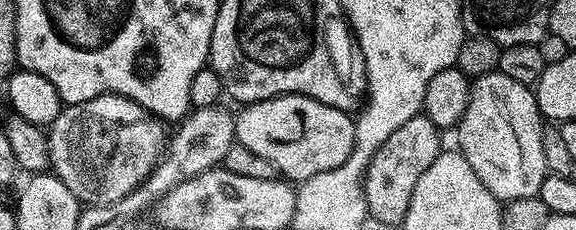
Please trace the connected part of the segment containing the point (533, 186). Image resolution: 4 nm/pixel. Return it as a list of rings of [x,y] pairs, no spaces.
[[[495,71],[483,77],[473,78],[468,107],[456,126],[457,148],[464,155],[464,159],[468,159],[468,167],[476,171],[480,183],[484,183],[484,187],[488,187],[488,191],[492,191],[492,195],[498,198],[499,202],[537,197],[543,179],[548,176],[544,163],[543,128],[544,118],[538,110],[535,90],[531,86],[516,83],[516,79],[508,79],[508,75]]]

